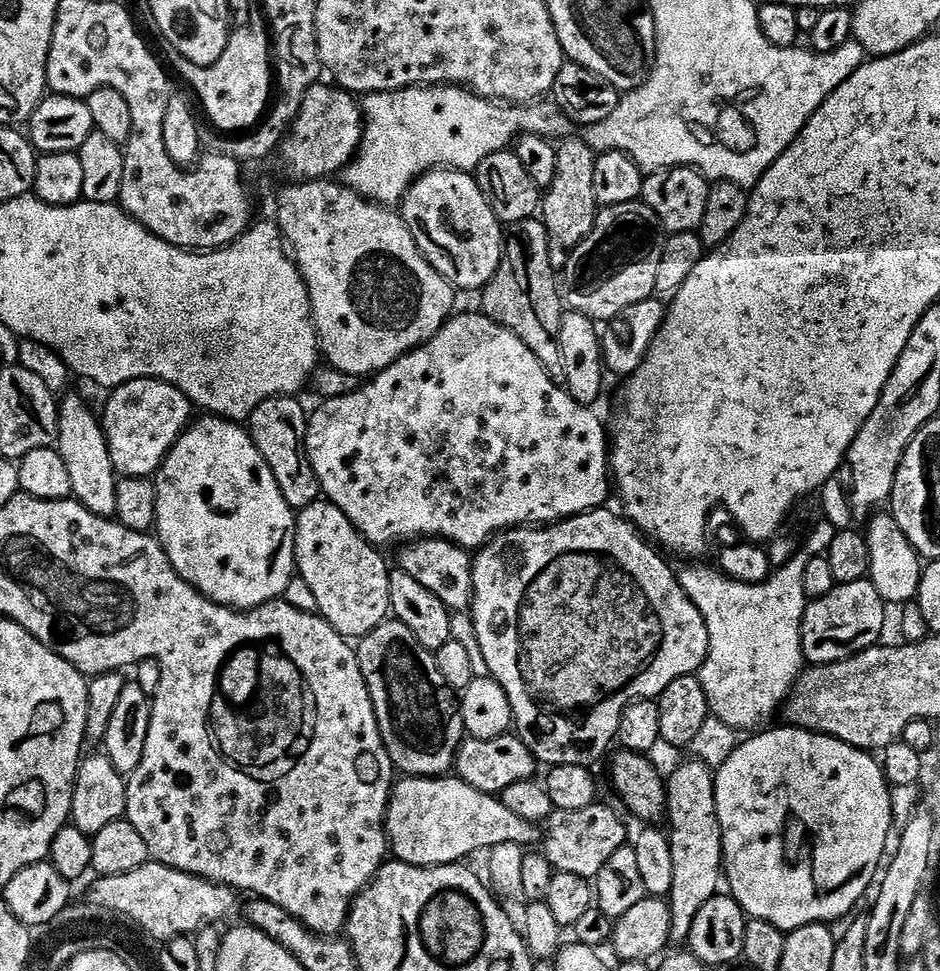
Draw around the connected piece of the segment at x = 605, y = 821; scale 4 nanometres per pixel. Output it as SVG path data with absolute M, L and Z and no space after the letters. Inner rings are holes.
M595 802L588 808L583 808L583 810L553 811L553 814L546 822L542 852L555 871L574 874L587 880L594 880L604 868L606 862L610 860L611 855L626 845L627 832L624 830L623 822L618 817L618 814L602 805L602 802Z

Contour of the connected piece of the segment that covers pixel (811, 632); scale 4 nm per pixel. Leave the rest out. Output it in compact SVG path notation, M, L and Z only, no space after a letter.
M868 578L837 584L830 594L811 601L804 610L804 625L800 632L804 636L805 661L812 656L836 656L845 660L879 645L884 632L884 610L886 603Z

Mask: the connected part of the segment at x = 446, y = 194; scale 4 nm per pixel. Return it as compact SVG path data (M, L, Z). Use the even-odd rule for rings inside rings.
M464 170L424 173L405 194L402 215L420 253L455 289L483 290L495 278L504 259L506 232L482 194L475 175Z

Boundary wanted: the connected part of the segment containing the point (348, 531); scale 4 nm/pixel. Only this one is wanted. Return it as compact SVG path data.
M321 498L305 503L304 509L299 509L296 518L296 566L298 576L310 586L311 593L317 599L319 615L328 621L333 630L345 638L363 638L389 619L392 611L390 594L392 593L392 578L390 568L384 565L377 549L361 536L359 530L346 518L341 508Z

